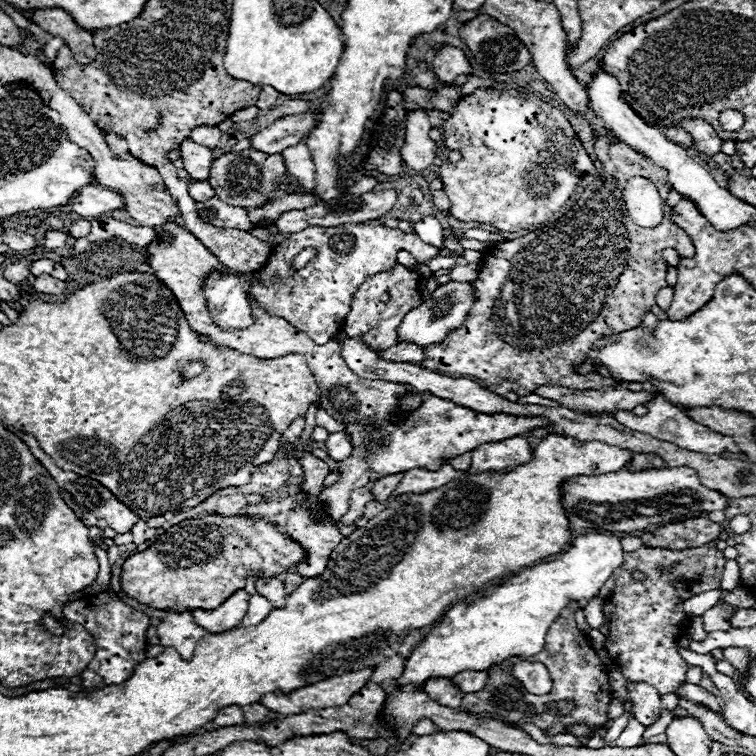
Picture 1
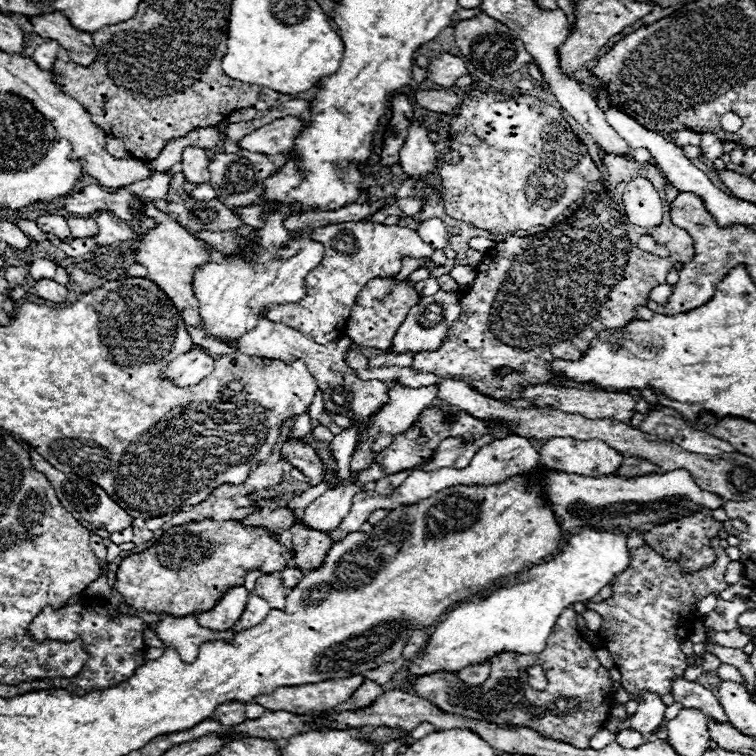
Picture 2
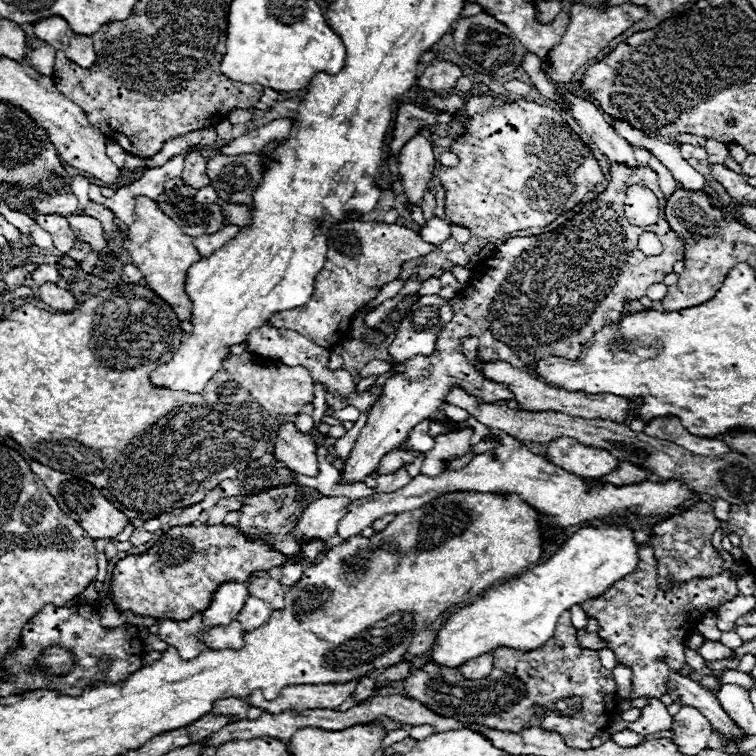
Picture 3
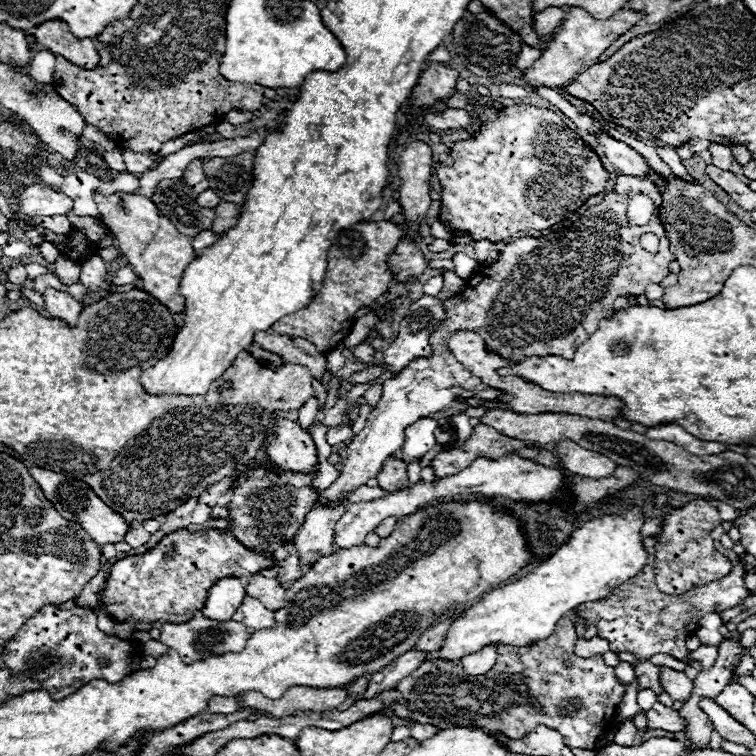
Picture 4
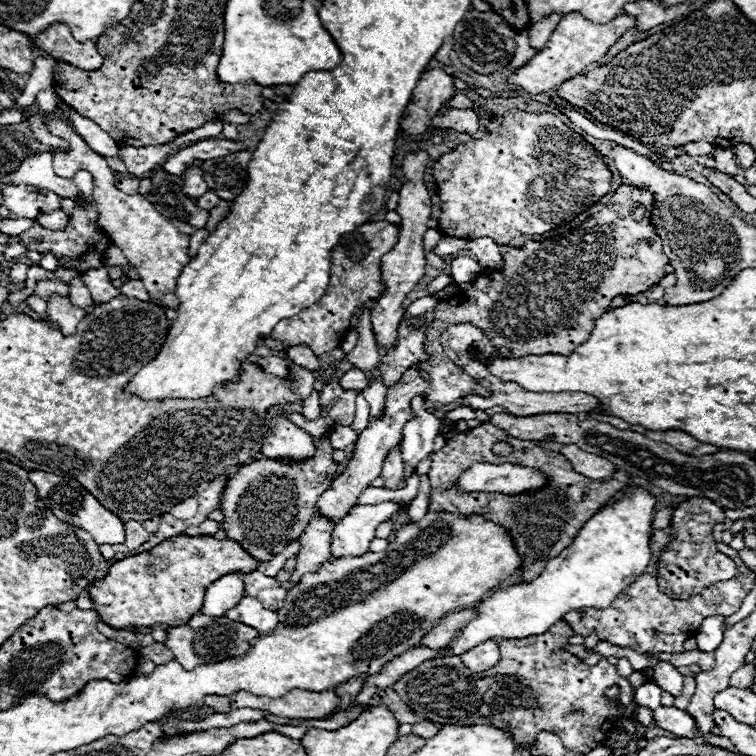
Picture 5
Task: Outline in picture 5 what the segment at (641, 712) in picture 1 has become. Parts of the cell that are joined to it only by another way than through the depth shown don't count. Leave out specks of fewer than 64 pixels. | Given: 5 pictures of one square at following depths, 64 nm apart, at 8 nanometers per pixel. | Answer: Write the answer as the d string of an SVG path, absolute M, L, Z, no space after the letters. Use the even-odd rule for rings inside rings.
M658 706L654 710L654 722L656 722L656 726L660 726L676 736L684 736L684 738L694 738L698 732L694 718L690 714L686 714L686 710L680 710L680 708Z

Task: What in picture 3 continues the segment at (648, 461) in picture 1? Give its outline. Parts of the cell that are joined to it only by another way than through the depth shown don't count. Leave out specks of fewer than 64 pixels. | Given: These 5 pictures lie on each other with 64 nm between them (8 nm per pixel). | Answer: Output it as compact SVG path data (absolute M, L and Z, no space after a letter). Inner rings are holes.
M620 462L618 468L612 474L608 474L608 476L604 476L600 480L602 482L612 482L616 486L622 486L622 484L632 484L632 482L646 480L650 476L652 476L652 472L648 472L648 470L640 468L640 466L634 466L632 462Z

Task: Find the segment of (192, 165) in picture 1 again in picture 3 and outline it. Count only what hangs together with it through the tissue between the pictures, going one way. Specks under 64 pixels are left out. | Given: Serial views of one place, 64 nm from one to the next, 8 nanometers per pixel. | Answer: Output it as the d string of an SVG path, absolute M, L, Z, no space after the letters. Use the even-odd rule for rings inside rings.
M192 150L186 160L184 160L184 172L182 172L182 180L192 186L192 188L202 188L210 184L210 178L206 174L206 158L202 156L200 150Z

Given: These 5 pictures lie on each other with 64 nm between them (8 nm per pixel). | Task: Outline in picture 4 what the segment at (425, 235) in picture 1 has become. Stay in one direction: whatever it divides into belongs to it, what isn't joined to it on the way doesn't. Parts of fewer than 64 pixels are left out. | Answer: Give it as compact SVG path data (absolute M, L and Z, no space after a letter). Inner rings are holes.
M434 220L434 222L430 224L430 234L432 234L434 238L442 238L442 240L452 238L452 232L446 228L446 224L444 224L442 220Z

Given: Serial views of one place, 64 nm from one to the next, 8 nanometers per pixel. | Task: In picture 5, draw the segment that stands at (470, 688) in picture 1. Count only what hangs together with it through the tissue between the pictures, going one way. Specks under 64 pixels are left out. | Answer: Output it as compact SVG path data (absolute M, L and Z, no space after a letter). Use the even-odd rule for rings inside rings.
M486 640L480 646L476 646L474 650L466 652L460 656L464 666L468 666L472 672L484 672L492 666L496 666L496 662L500 660L500 650L498 650L498 642L494 640Z

